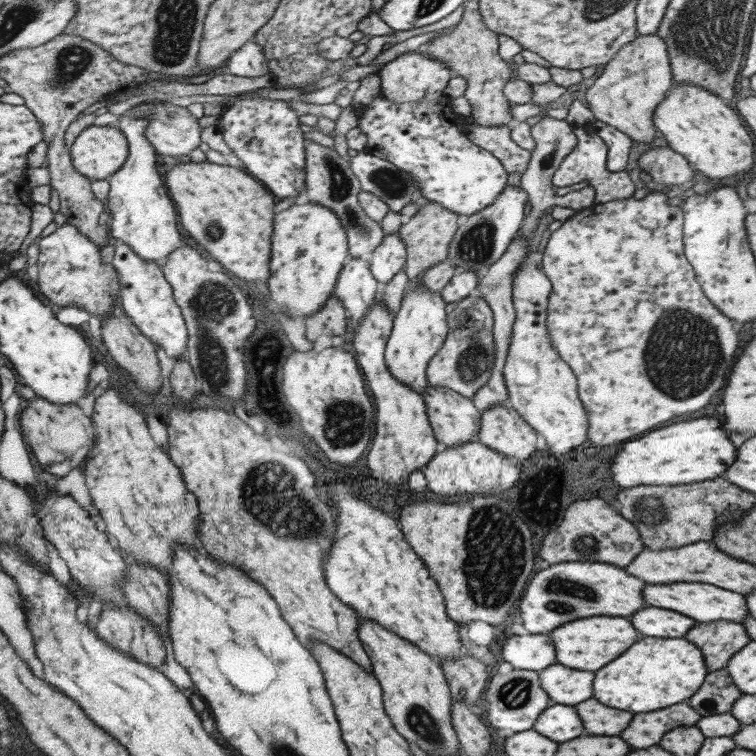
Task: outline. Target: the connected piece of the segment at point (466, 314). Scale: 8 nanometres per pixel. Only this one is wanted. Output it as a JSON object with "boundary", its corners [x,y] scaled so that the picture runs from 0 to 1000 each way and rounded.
{"boundary":[[[631,388],[615,392],[587,419],[591,442],[581,464],[567,475],[562,485],[563,505],[574,513],[594,513],[618,528],[646,505],[655,476],[652,456],[651,413],[646,402]]]}

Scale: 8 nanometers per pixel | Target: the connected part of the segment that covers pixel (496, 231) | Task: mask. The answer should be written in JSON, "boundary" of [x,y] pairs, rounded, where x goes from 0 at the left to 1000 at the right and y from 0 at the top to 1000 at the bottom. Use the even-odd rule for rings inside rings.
{"boundary":[[[669,243],[663,255],[649,266],[647,272],[618,286],[614,296],[607,296],[591,328],[590,341],[607,358],[628,358],[631,370],[644,360],[647,351],[663,340],[671,329],[676,313],[684,308],[697,270],[697,255],[684,246]]]}

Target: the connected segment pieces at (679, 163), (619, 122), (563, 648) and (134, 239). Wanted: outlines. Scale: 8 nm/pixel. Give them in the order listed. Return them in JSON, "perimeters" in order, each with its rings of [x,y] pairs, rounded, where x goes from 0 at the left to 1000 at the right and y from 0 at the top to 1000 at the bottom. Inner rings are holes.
{"perimeters":[[[[860,193],[843,209],[843,220],[864,237],[864,242],[874,241],[885,249],[906,243],[915,233],[922,234],[906,208],[885,193]]],[[[866,45],[843,46],[839,53],[821,61],[798,94],[774,122],[779,146],[787,159],[808,165],[832,185],[857,188],[866,181],[868,169],[864,167],[864,144],[880,128],[885,118],[890,118],[885,75],[880,66],[880,54]]],[[[779,815],[769,820],[755,820],[742,825],[739,831],[731,831],[726,836],[731,857],[734,857],[734,874],[750,884],[763,884],[763,886],[779,886],[787,889],[806,873],[816,870],[837,847],[843,847],[840,833],[827,817],[816,815]]],[[[168,148],[157,155],[153,165],[167,183],[169,202],[163,218],[142,237],[144,249],[138,275],[147,284],[143,307],[149,315],[171,324],[184,340],[216,352],[221,335],[243,321],[231,299],[234,282],[229,266],[205,222],[213,209],[192,184],[189,175],[194,169],[194,155],[176,153],[176,149]]]]}

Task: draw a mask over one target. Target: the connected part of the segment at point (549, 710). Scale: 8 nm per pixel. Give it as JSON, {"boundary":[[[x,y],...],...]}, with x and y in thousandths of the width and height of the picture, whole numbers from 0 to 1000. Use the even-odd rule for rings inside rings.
{"boundary":[[[729,930],[705,955],[705,966],[731,981],[747,981],[769,974],[771,963],[758,934]]]}

